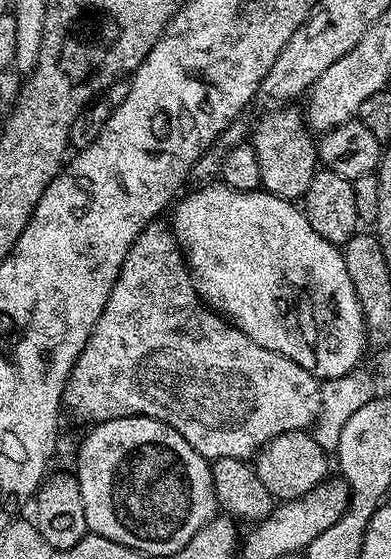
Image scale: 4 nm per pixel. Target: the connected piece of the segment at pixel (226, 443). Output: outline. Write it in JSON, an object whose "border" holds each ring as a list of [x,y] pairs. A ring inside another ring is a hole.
{"border":[[[154,222],[146,226],[145,231],[139,234],[137,241],[131,246],[127,258],[121,267],[119,278],[109,295],[107,306],[103,306],[103,314],[99,314],[99,322],[95,322],[95,330],[91,330],[91,338],[87,338],[85,348],[79,354],[75,366],[69,375],[69,381],[65,383],[64,407],[69,408],[81,420],[88,422],[100,422],[102,420],[114,420],[124,416],[150,416],[167,426],[171,426],[199,455],[212,462],[219,458],[235,458],[248,461],[256,457],[258,450],[271,438],[288,432],[299,432],[308,429],[317,418],[318,413],[318,389],[319,381],[311,375],[303,366],[291,362],[291,358],[283,358],[283,354],[275,354],[247,338],[229,323],[224,316],[206,306],[198,296],[193,278],[189,274],[189,265],[185,263],[185,253],[181,251],[176,236],[173,235],[168,223]]]}

